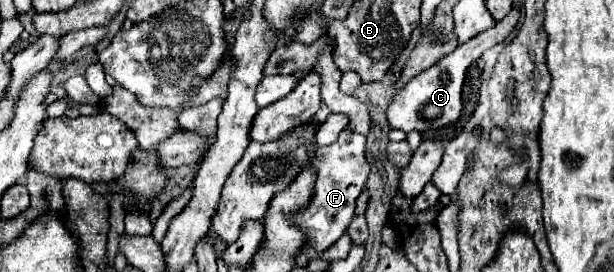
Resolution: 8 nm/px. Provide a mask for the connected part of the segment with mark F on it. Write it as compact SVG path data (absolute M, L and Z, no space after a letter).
M350 128L342 130L334 144L316 150L312 156L312 168L316 172L314 194L306 208L298 208L296 212L288 214L288 220L304 232L304 242L298 252L310 244L316 252L322 254L346 232L356 210L356 198L364 190L366 178L370 174L370 164L366 162L366 136Z

